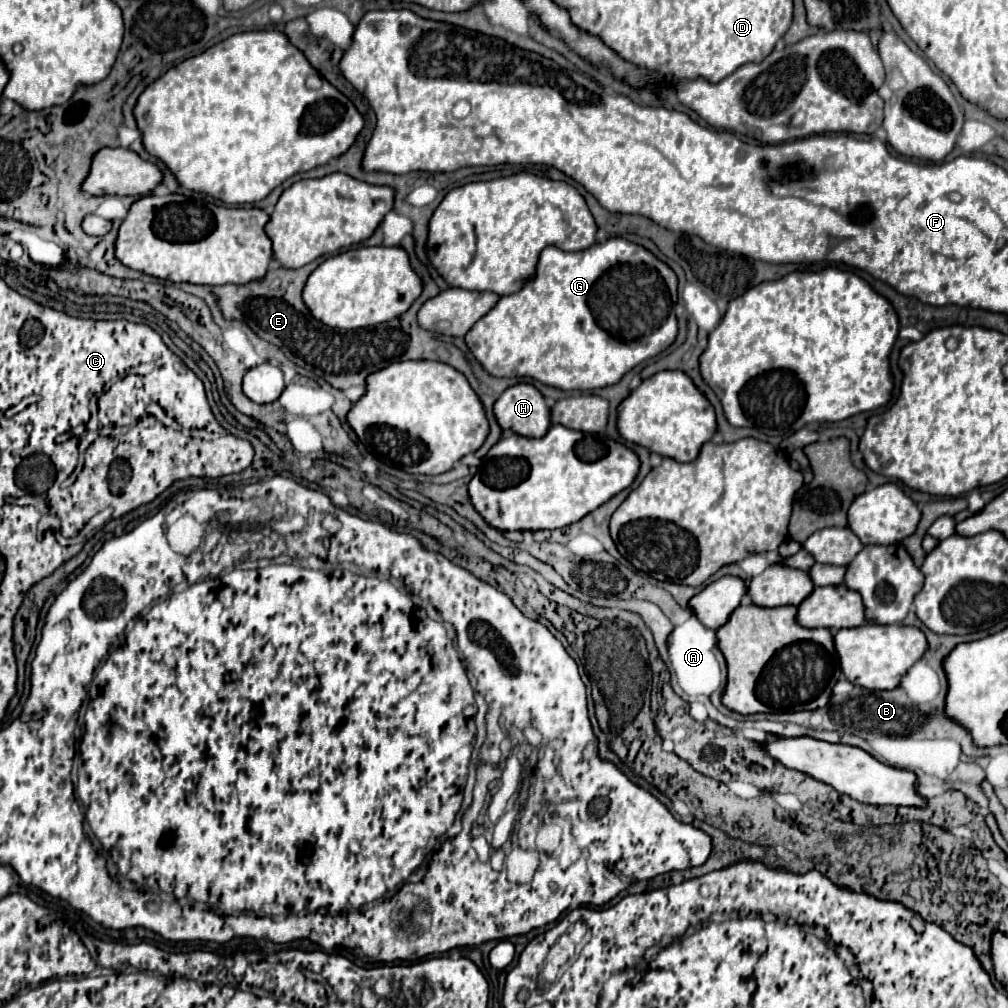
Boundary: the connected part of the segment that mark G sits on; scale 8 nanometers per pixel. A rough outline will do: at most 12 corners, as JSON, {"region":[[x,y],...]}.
{"region":[[610,238],[546,246],[468,330],[496,378],[616,384],[678,332],[678,280]]}

